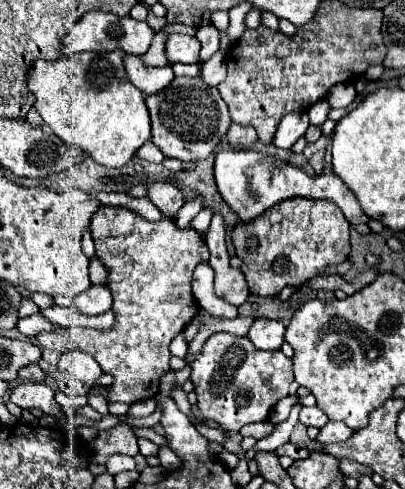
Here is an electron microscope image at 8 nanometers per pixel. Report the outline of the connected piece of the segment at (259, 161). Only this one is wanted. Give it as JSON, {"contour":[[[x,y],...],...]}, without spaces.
{"contour":[[[219,150],[217,158],[215,158],[215,182],[217,188],[223,196],[223,200],[233,208],[233,212],[241,218],[241,220],[251,220],[259,214],[263,214],[267,208],[279,204],[281,200],[287,198],[317,198],[317,200],[331,200],[335,202],[345,220],[351,224],[367,224],[369,216],[363,214],[355,194],[347,188],[347,184],[335,174],[319,174],[319,176],[309,176],[305,170],[279,160],[273,154],[265,154],[265,152],[257,152],[257,150]]]}

